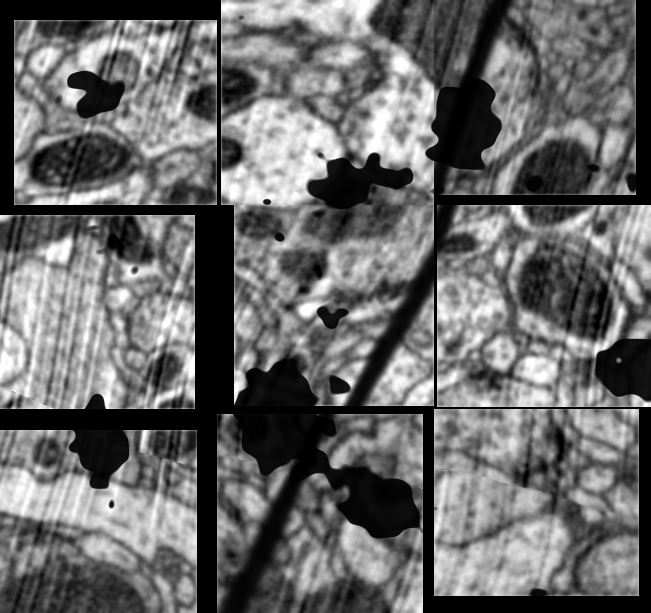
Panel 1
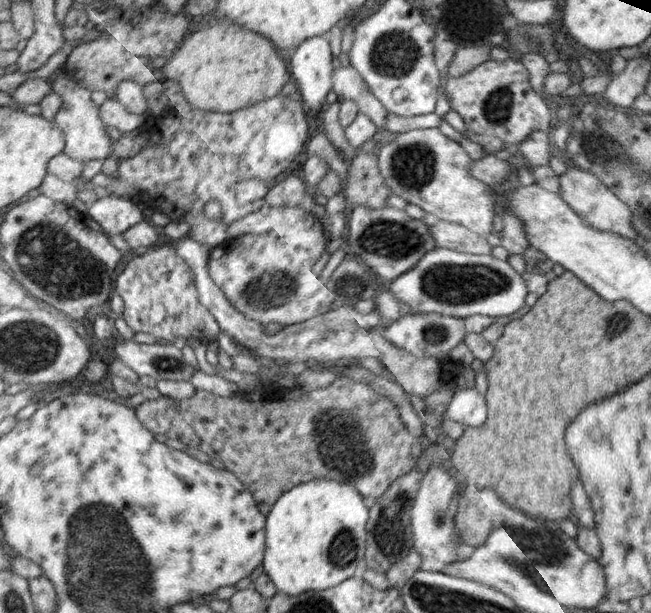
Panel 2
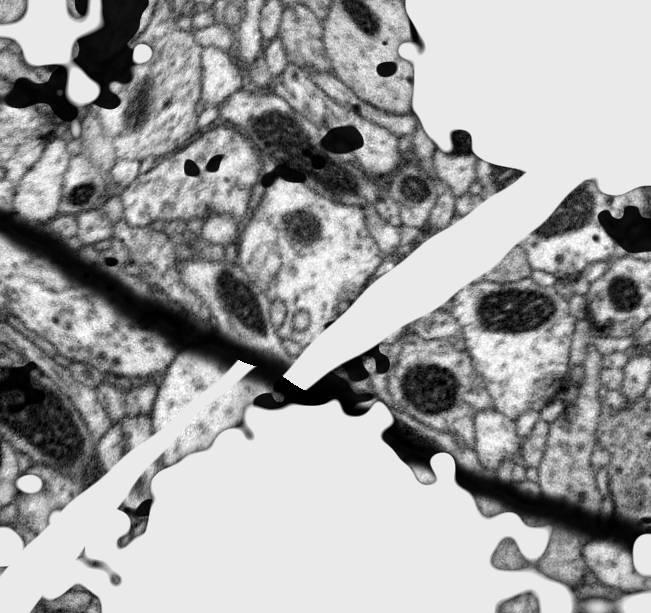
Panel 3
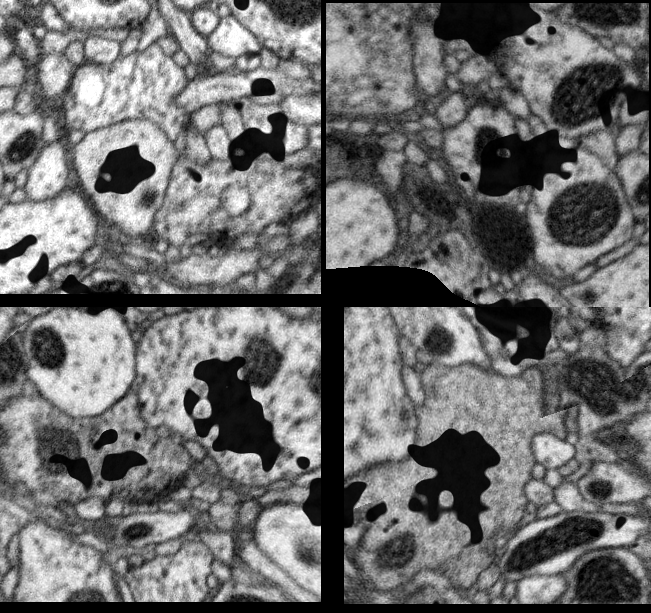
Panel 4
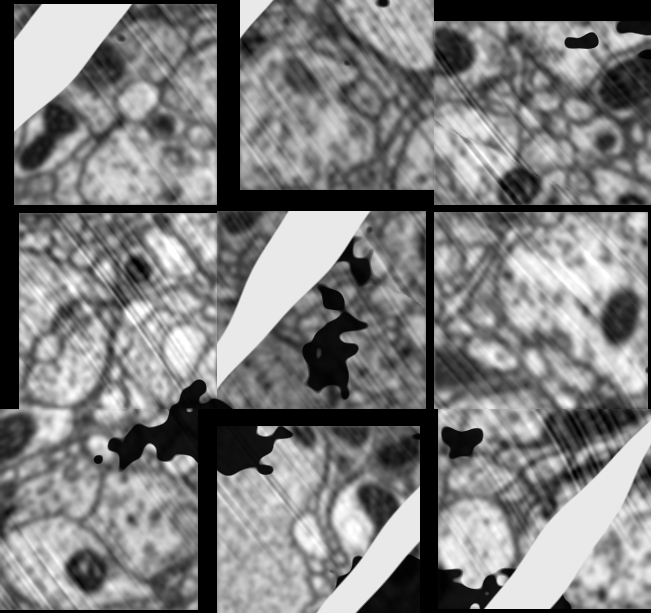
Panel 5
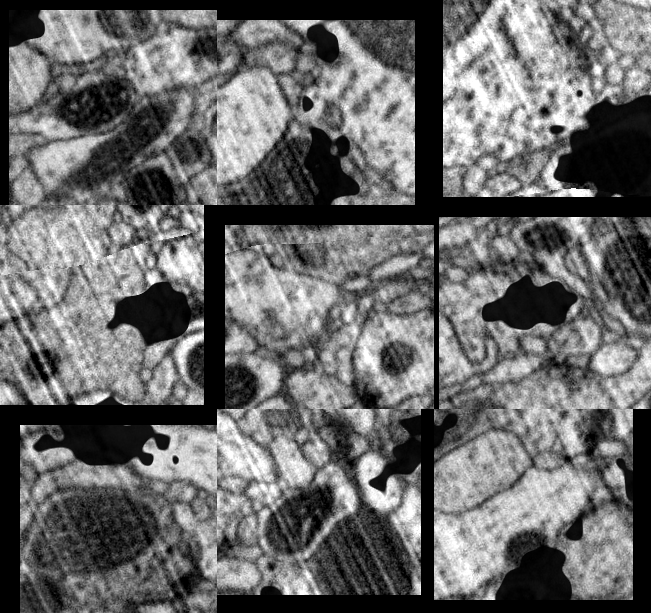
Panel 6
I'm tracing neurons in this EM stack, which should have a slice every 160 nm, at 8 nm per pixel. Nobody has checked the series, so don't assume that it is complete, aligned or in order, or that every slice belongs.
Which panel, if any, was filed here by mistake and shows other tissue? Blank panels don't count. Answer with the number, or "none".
none

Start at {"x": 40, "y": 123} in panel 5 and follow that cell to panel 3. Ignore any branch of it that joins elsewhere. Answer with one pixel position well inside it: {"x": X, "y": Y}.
{"x": 243, "y": 315}

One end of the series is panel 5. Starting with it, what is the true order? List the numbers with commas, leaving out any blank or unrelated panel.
5, 3, 4, 2, 1, 6

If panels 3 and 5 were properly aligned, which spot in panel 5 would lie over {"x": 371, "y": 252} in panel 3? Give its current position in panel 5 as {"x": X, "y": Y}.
{"x": 556, "y": 77}

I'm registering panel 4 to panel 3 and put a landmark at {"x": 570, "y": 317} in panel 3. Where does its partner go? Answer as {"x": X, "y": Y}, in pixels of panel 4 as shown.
{"x": 530, "y": 115}

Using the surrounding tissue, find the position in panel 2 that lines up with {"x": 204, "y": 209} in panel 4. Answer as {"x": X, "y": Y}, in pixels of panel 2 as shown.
{"x": 135, "y": 34}

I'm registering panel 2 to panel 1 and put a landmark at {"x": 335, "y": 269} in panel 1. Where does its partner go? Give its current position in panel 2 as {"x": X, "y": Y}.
{"x": 326, "y": 412}

